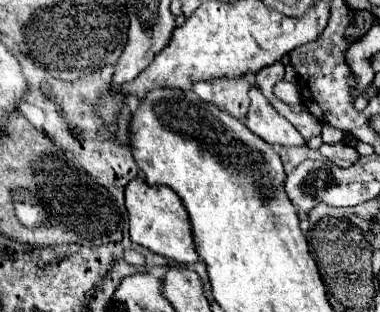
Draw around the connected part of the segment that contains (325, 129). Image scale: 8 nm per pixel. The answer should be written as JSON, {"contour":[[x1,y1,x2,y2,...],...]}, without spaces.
{"contour":[[322,126,320,136,322,136,324,144,340,144,340,142,344,142,344,132,340,132,340,130,332,128,332,126]]}

